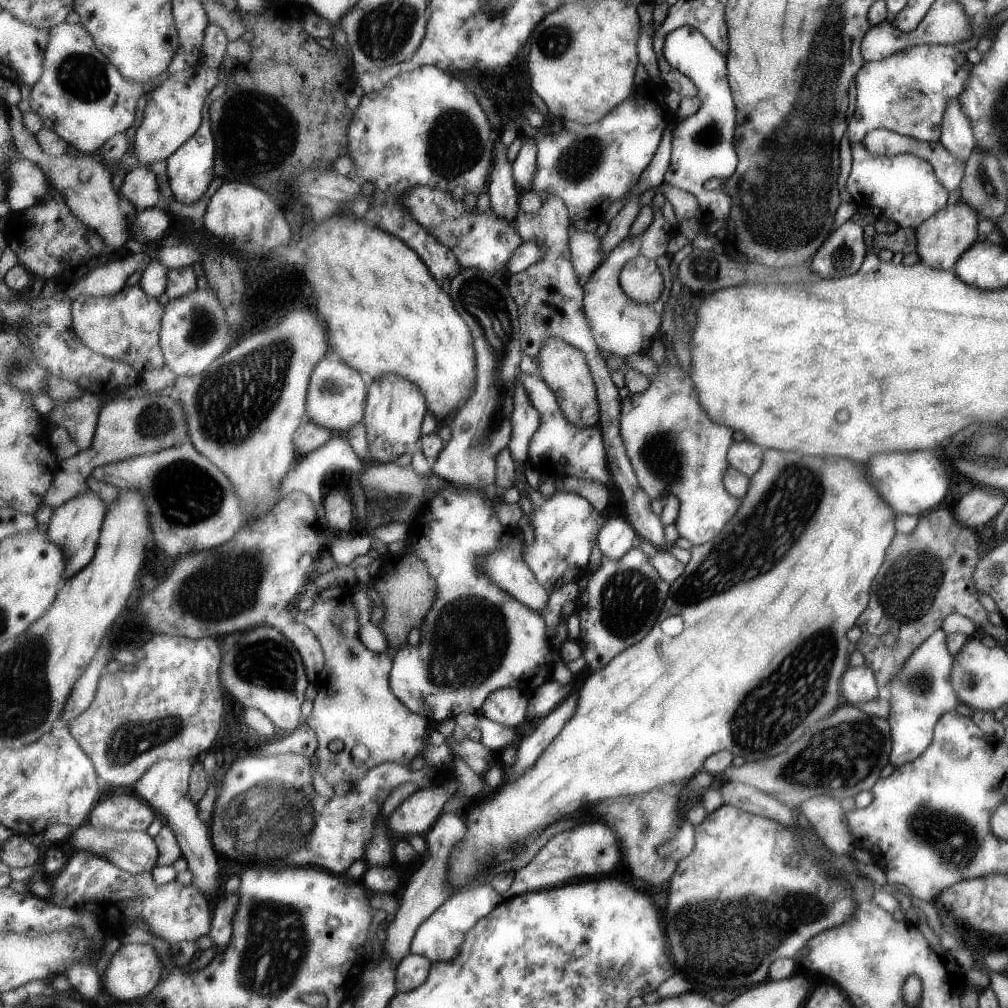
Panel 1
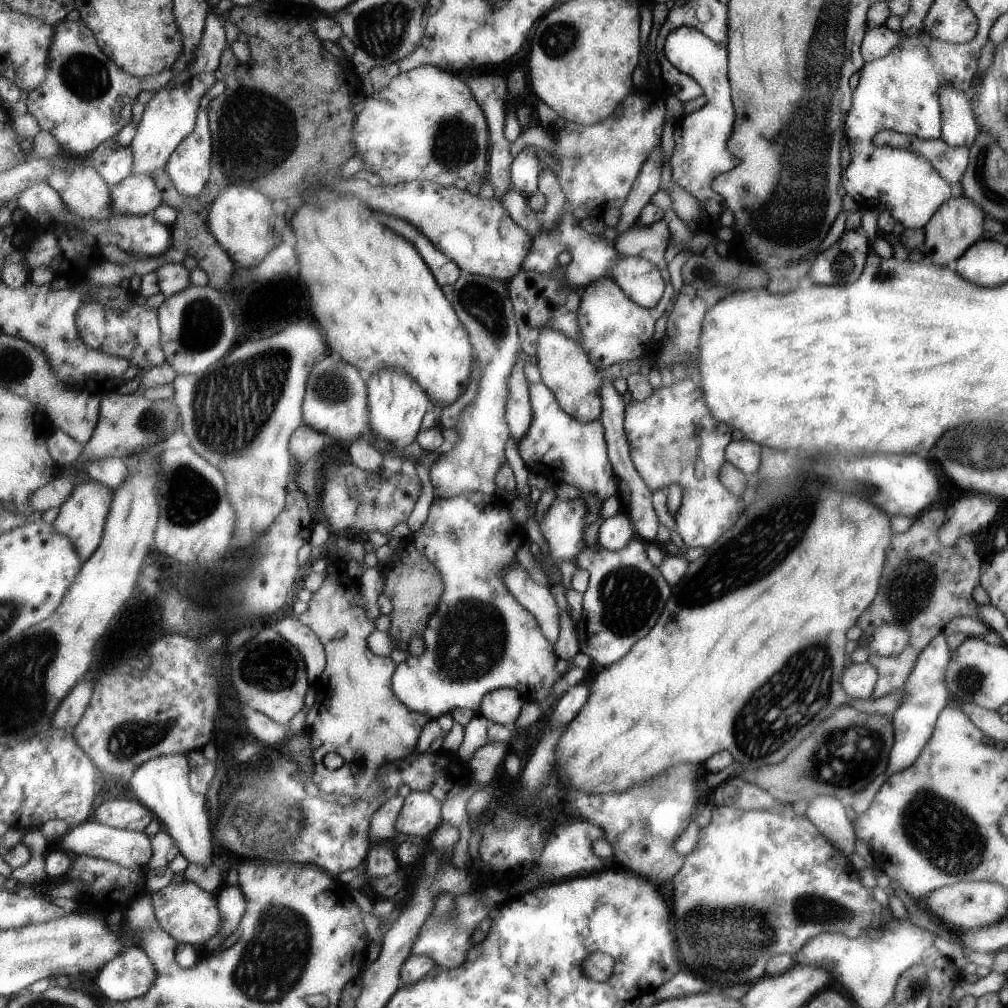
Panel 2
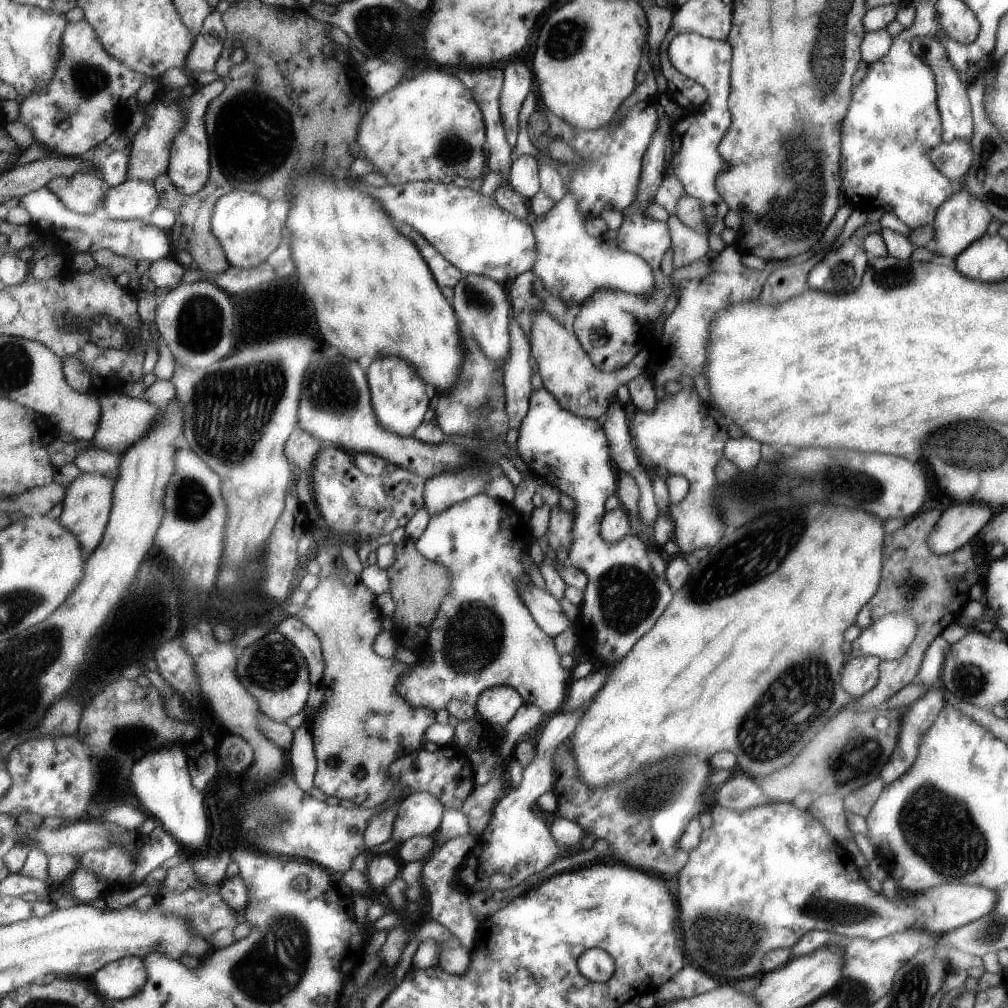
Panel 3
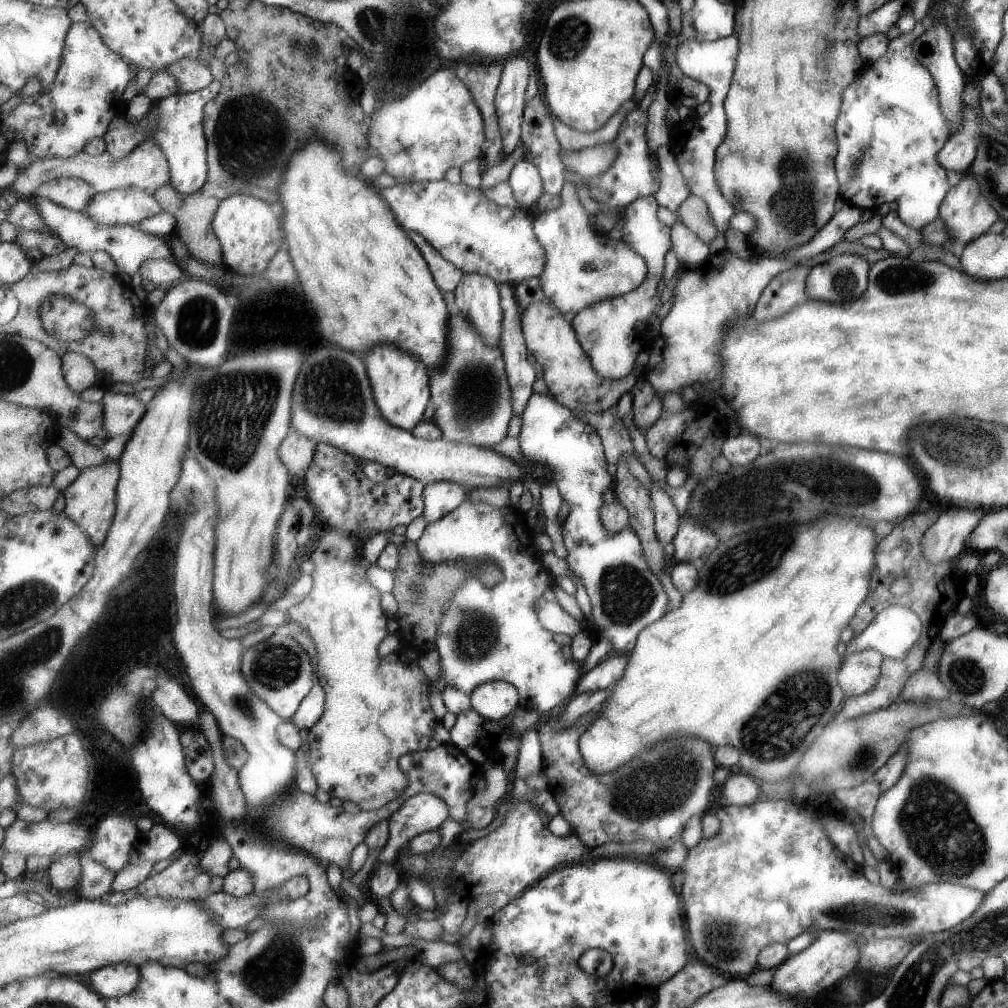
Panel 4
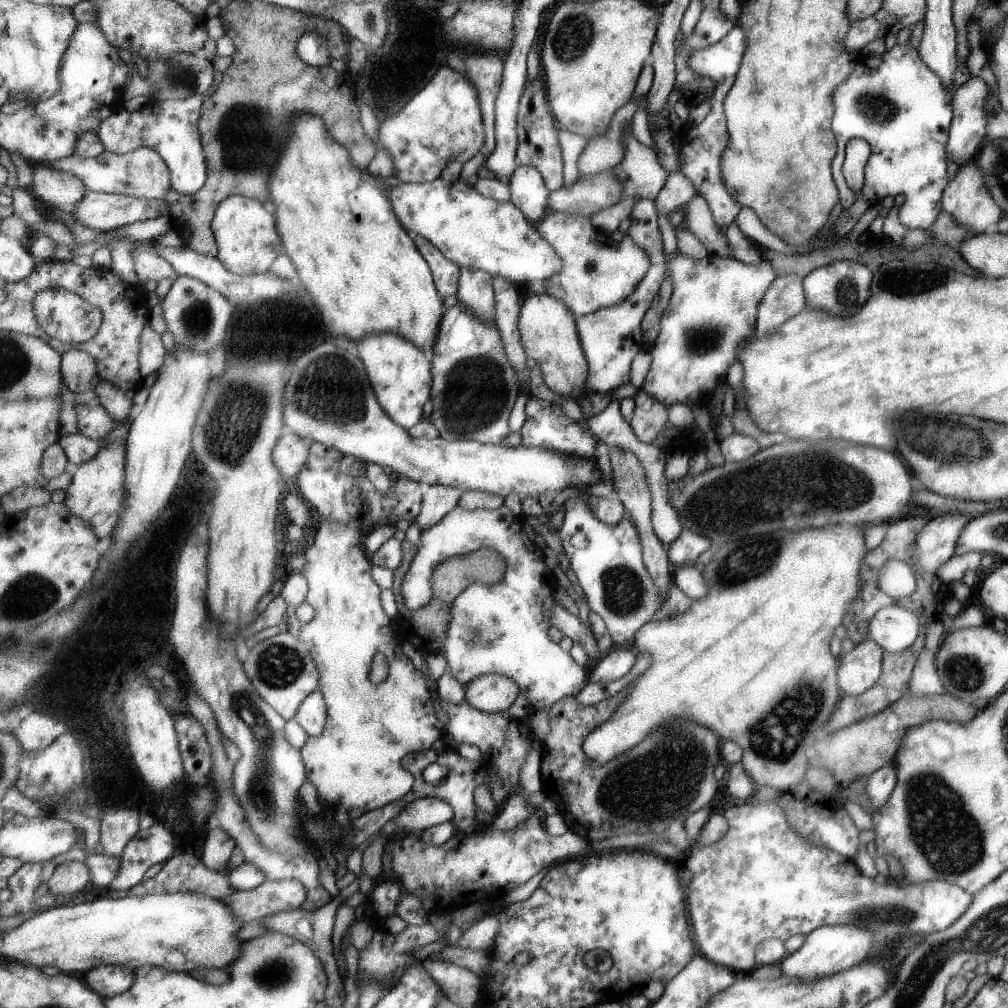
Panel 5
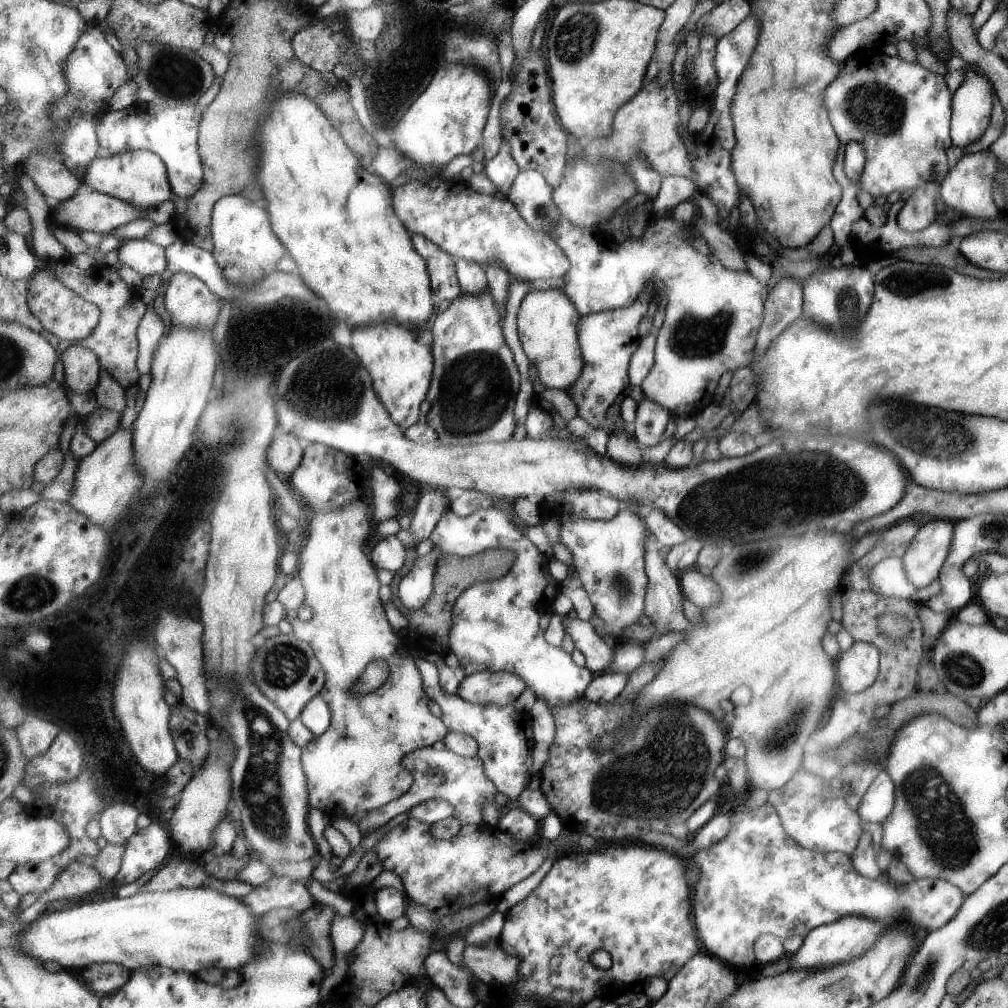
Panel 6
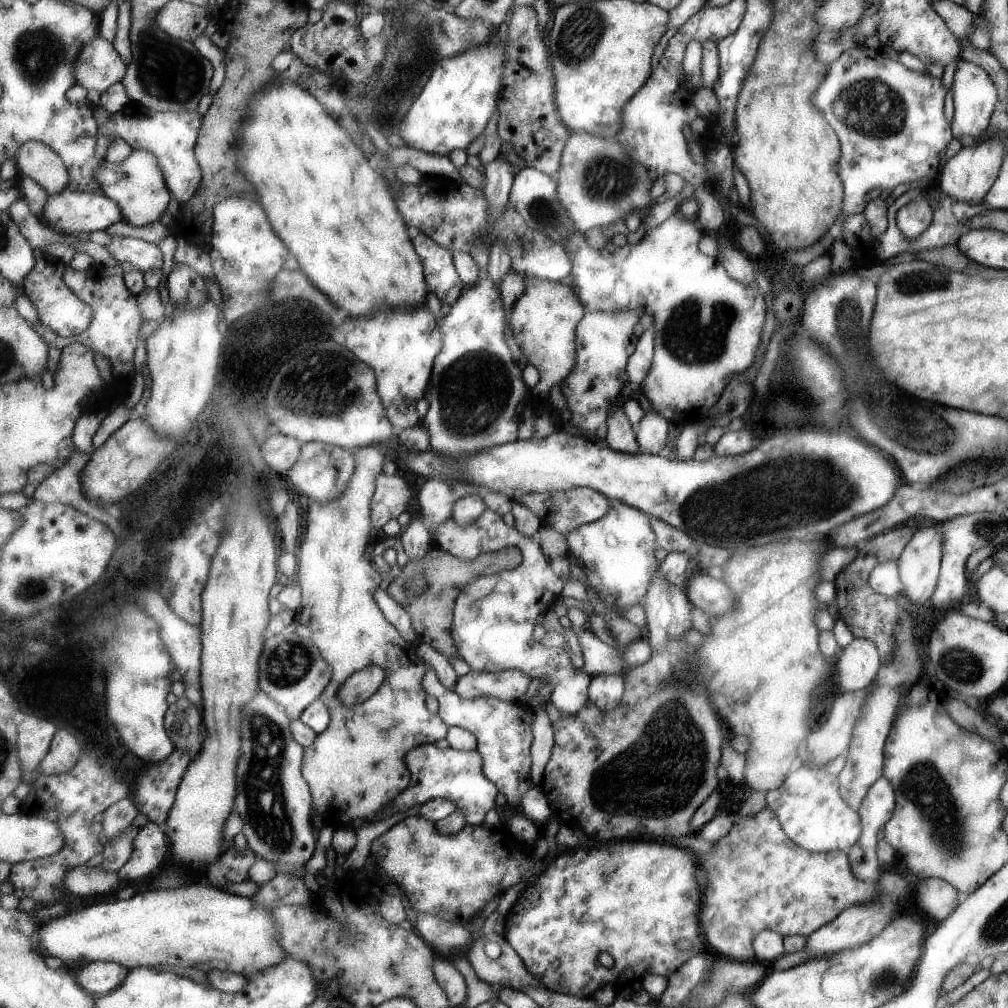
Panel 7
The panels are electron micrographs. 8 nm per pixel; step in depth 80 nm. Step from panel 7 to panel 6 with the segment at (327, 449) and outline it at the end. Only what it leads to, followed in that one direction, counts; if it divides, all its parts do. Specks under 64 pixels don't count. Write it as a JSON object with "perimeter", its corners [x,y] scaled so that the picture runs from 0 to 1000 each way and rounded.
{"perimeter":[[[309,438],[305,445],[299,460],[293,465],[289,471],[291,482],[307,496],[309,502],[313,502],[313,507],[326,508],[337,505],[348,496],[360,495],[366,502],[366,518],[368,518],[368,531],[373,526],[373,521],[376,518],[369,514],[371,501],[369,500],[367,480],[364,480],[366,474],[366,466],[364,459],[360,455],[356,455],[356,460],[353,452],[346,452],[339,446],[328,444],[320,439]]]}

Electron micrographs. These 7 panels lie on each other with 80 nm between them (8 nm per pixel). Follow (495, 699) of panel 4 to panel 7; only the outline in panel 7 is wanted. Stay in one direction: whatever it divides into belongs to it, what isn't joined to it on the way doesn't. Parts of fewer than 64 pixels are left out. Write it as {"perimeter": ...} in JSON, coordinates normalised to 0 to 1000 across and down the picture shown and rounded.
{"perimeter":[[[503,664],[492,668],[466,665],[453,674],[448,683],[462,693],[476,690],[493,691],[500,695],[516,696],[527,681],[528,673],[518,665]]]}

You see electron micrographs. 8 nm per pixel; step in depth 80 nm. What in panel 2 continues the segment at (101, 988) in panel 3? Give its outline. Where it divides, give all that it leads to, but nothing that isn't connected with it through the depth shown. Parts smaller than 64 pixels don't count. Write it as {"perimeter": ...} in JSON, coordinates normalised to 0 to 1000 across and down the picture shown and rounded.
{"perimeter":[[[140,938],[126,939],[106,955],[94,971],[98,989],[127,993],[142,988],[156,968],[153,954]]]}

